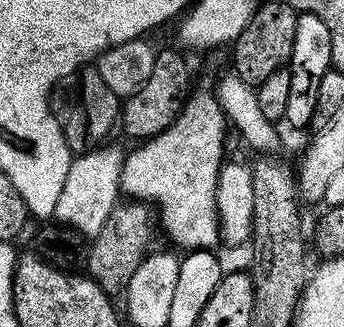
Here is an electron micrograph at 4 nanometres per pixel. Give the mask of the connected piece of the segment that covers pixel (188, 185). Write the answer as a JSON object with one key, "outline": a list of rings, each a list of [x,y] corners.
{"outline":[[[196,88],[183,103],[183,109],[177,119],[165,131],[156,137],[148,137],[130,154],[123,158],[123,166],[119,175],[120,190],[128,198],[144,203],[150,203],[157,210],[157,221],[163,224],[167,237],[175,245],[180,245],[183,251],[197,249],[214,250],[215,244],[220,244],[221,230],[219,227],[219,212],[215,206],[217,181],[219,171],[225,164],[223,144],[227,141],[229,122],[223,113],[222,105],[216,94],[209,88]]]}

